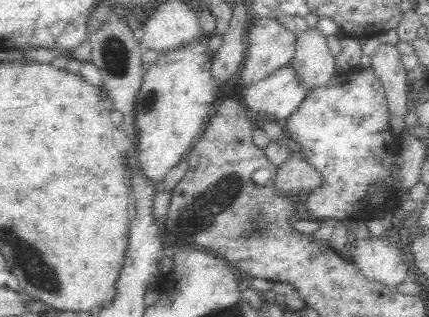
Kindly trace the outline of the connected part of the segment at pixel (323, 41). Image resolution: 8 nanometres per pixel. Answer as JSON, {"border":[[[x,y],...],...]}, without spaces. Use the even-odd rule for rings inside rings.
{"border":[[[314,20],[305,31],[298,34],[296,52],[291,62],[306,79],[310,89],[327,81],[337,70],[327,39]]]}

